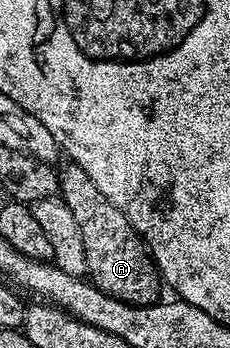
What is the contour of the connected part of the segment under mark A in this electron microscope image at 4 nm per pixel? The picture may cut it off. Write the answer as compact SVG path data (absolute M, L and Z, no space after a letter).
M66 160L58 170L58 188L60 197L68 208L72 208L72 216L76 216L76 225L80 227L80 236L84 236L84 256L86 257L86 274L89 281L105 294L111 294L121 302L130 306L151 306L159 301L164 283L158 268L150 257L146 243L138 237L134 225L124 216L96 184L92 184L92 176L84 172L76 163Z

